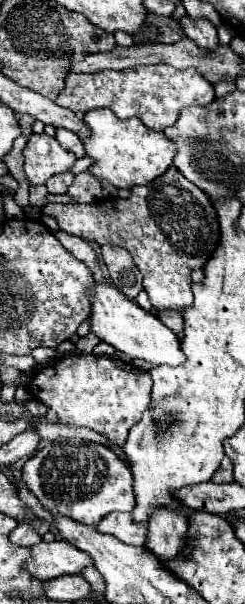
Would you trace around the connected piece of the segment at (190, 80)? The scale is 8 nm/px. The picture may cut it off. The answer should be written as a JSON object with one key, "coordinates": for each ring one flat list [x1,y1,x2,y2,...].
{"coordinates":[[140,65,124,71,100,71,100,73,68,73,66,87,60,91,56,103,74,113,86,113,90,109,108,107,120,119,140,117,142,123,154,131,164,131,174,125,180,111,190,105,208,105,214,101,214,87,206,83,196,69,178,71,172,65]]}

